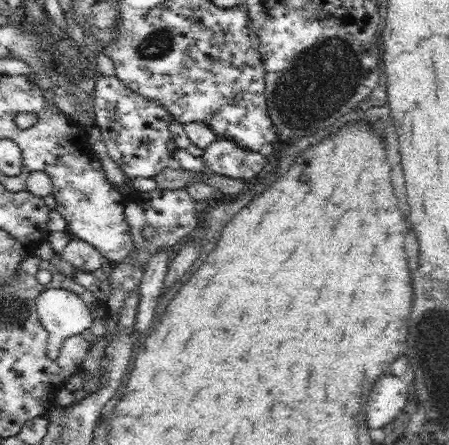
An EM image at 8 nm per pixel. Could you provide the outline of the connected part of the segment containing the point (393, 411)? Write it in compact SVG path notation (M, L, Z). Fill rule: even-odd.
M382 376L374 384L370 400L366 404L370 428L382 428L388 422L392 422L401 414L406 400L408 400L408 384L404 382L404 377Z

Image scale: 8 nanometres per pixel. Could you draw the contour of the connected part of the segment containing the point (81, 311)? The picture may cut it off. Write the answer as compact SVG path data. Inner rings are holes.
M48 288L36 297L36 310L49 332L46 357L55 359L64 340L82 334L93 323L91 310L73 290Z

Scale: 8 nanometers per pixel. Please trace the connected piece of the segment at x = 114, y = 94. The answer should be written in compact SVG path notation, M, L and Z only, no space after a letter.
M116 74L115 76L100 75L95 77L94 90L87 93L87 96L93 106L92 114L95 115L95 124L100 127L104 142L108 147L108 153L128 179L152 178L166 167L175 166L171 152L168 151L166 145L171 139L169 126L173 121L173 116L160 103L144 98L138 92L130 90L128 86L120 82Z

